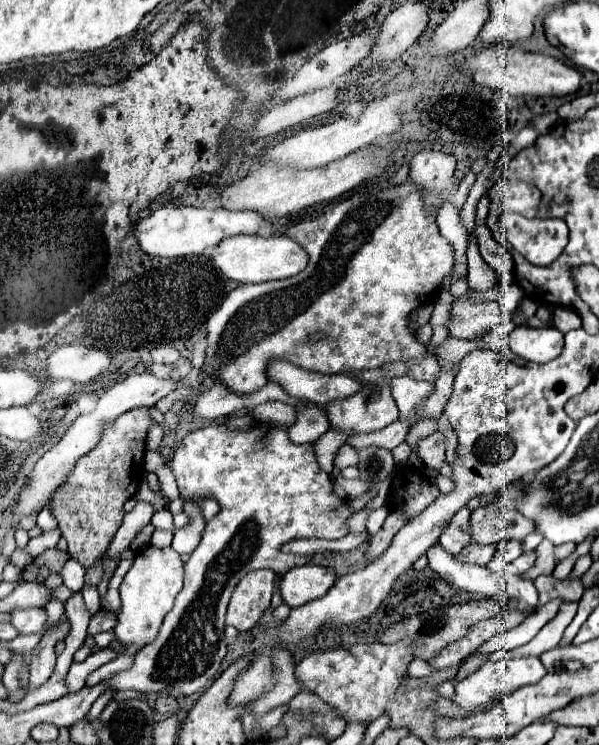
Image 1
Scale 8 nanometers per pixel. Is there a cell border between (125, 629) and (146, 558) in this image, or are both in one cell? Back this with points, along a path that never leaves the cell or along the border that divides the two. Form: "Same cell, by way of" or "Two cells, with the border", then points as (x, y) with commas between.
Same cell, by way of (150, 594)

